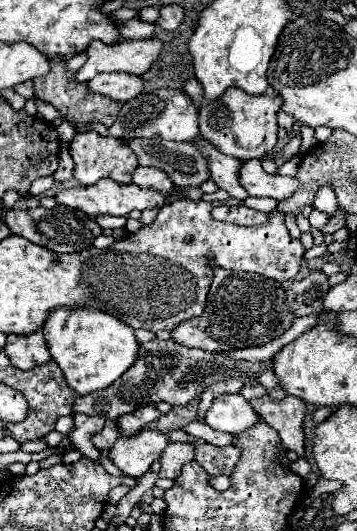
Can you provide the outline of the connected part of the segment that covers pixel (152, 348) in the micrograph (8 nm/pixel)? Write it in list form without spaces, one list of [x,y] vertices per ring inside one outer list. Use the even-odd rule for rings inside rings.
[[[150,340],[146,344],[140,344],[136,362],[108,388],[92,392],[88,396],[80,396],[74,404],[76,412],[88,414],[88,416],[104,416],[110,420],[120,418],[122,414],[134,412],[138,406],[146,404],[158,404],[160,400],[166,400],[172,406],[188,404],[192,398],[200,396],[210,384],[222,380],[228,374],[236,372],[248,372],[248,380],[256,380],[258,374],[272,368],[272,360],[266,362],[246,362],[246,360],[230,360],[216,352],[204,352],[196,348],[180,346],[172,340]]]

